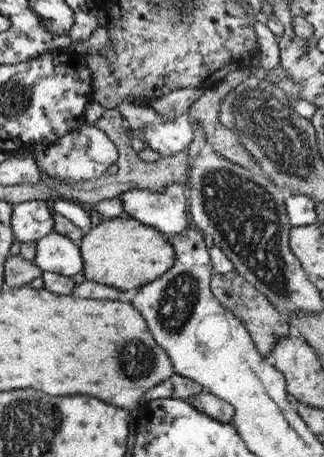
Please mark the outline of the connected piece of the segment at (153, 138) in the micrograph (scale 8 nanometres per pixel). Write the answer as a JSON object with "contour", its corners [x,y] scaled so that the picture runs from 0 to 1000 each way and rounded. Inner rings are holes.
{"contour":[[[580,241],[565,243],[552,256],[534,258],[528,267],[481,263],[441,280],[448,311],[463,326],[491,335],[494,346],[537,341],[586,315],[596,289],[583,278],[577,249]]]}

